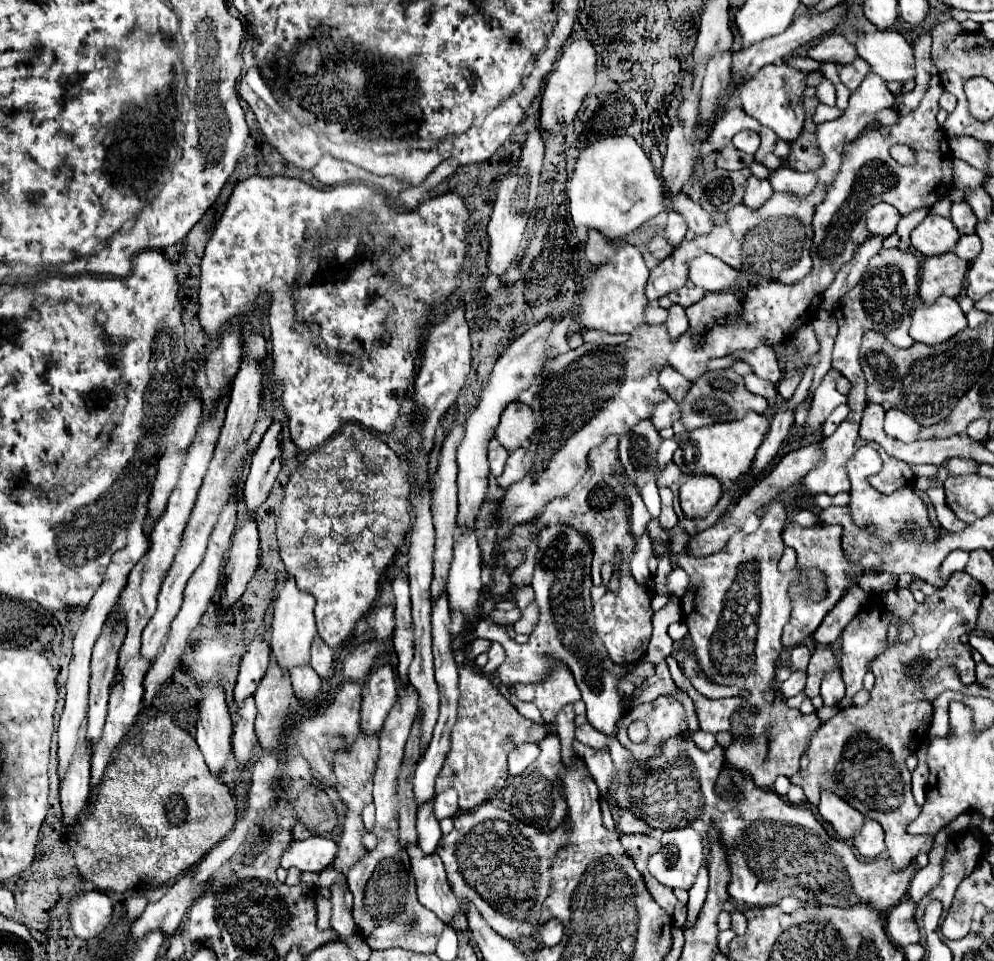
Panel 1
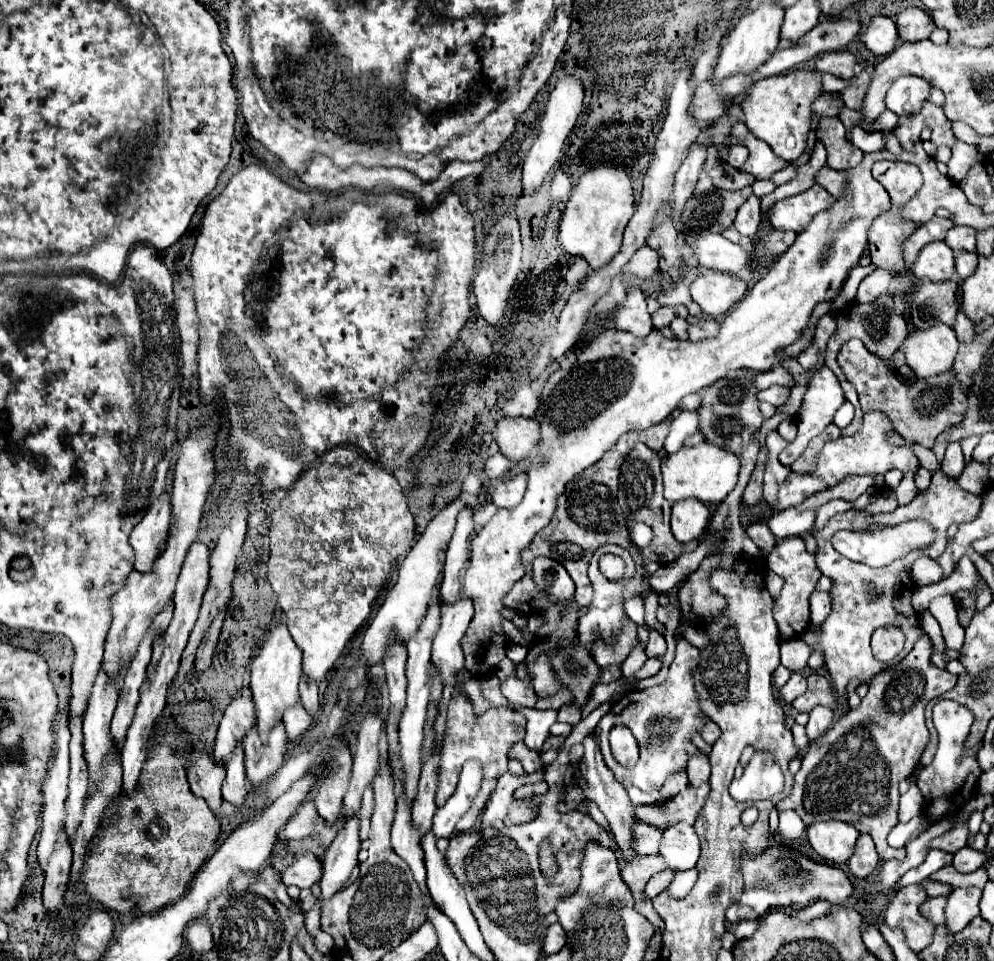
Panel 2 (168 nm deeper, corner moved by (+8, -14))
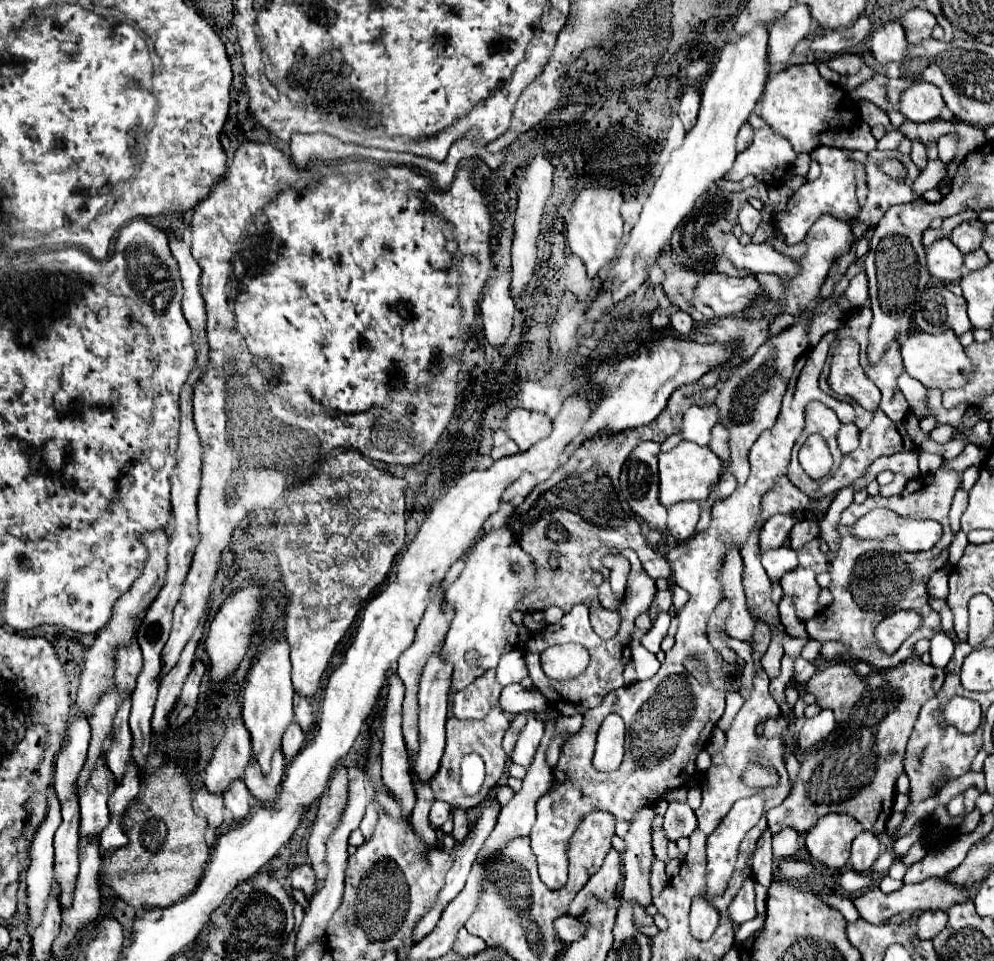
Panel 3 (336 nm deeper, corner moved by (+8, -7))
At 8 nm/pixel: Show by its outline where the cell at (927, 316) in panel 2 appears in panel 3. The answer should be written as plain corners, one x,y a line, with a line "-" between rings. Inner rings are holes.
928,285
924,289
914,321
924,333
942,333
952,329
960,337
972,329
966,315
966,299
954,295
946,285

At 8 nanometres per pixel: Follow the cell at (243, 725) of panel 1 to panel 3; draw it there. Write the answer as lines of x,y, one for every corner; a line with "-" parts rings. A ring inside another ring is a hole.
234,781
230,789
224,793
224,807
230,811
234,821
242,821
250,815
254,801
250,797
250,791
246,789
244,781

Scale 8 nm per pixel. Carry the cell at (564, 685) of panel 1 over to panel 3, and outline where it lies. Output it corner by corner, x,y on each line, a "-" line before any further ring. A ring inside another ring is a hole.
528,713
528,723
518,737
518,743
510,755
510,761
516,765
522,765
522,767
528,767
534,759
534,753
540,745
542,735
544,735
544,723
538,721
534,717
534,713

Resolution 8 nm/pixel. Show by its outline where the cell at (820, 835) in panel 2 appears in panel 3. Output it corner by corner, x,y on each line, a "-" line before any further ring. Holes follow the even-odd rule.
830,813
820,817
814,829
808,831
806,849
818,863
830,869
840,869
848,863
850,843
862,831
862,825
858,825
852,817

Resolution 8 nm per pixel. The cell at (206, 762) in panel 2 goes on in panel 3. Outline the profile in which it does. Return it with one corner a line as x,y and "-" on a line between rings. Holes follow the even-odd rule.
198,789
194,793
194,813
198,815
204,815
206,821
208,821
208,827
216,829
222,825
224,821
224,803
222,803
222,797
214,797
214,793
206,793
206,789

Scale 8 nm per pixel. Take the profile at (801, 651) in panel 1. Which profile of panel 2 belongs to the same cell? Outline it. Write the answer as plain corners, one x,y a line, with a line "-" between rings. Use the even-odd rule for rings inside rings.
786,640
786,644
782,644
780,652
782,652
782,666
786,666
788,670
800,672
802,668
806,668
810,650
804,640

